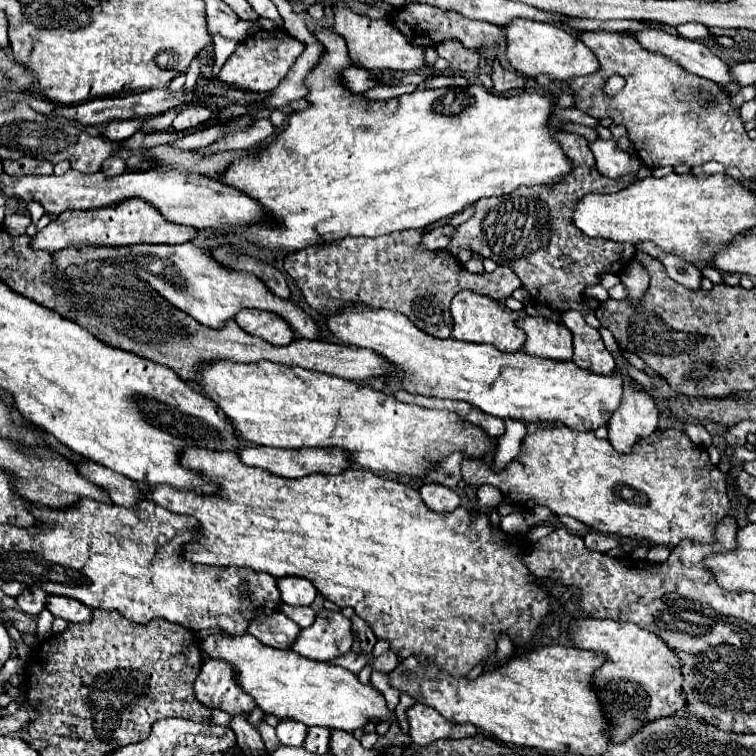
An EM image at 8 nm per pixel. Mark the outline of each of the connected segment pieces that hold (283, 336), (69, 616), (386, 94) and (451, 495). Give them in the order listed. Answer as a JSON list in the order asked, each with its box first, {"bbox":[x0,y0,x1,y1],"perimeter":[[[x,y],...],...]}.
[{"bbox":[234,308,294,346],"perimeter":[[[254,308],[252,310],[240,310],[234,320],[244,332],[258,336],[258,338],[262,338],[274,346],[290,344],[294,338],[290,326],[278,314],[272,314],[272,312],[254,310]]]},{"bbox":[46,596,92,622],"perimeter":[[[48,596],[46,608],[58,616],[64,618],[68,622],[88,622],[92,620],[92,608],[80,604],[78,600],[72,598],[62,598],[62,596]]]},{"bbox":[363,84,417,101],"perimeter":[[[407,84],[402,86],[388,86],[388,85],[377,85],[374,88],[363,93],[365,99],[376,101],[376,100],[388,100],[394,97],[399,97],[403,94],[412,93],[417,89],[417,85]]]},{"bbox":[420,482,460,512],"perimeter":[[[434,482],[422,484],[420,496],[426,502],[426,506],[430,510],[436,510],[436,512],[452,512],[460,506],[458,494],[442,484],[434,484]]]}]

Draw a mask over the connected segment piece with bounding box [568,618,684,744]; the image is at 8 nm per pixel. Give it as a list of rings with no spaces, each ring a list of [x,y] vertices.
[[[574,618],[568,626],[568,634],[572,636],[576,648],[606,656],[606,662],[594,672],[592,688],[600,700],[600,706],[604,706],[602,712],[608,722],[606,736],[612,738],[614,744],[630,740],[648,722],[668,718],[684,708],[680,662],[676,660],[672,648],[668,648],[658,636],[632,622],[598,618]]]

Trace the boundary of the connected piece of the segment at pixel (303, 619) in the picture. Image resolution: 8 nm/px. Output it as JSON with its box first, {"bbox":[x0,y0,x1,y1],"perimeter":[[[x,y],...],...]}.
{"bbox":[278,604,316,628],"perimeter":[[[280,604],[278,606],[288,618],[292,618],[300,628],[308,628],[312,622],[314,622],[314,618],[316,618],[316,612],[310,608],[310,606],[288,606],[288,604]]]}

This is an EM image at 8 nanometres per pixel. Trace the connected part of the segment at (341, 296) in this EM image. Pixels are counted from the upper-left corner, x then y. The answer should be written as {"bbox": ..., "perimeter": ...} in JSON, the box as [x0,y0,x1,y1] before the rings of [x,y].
{"bbox":[284,230,520,338],"perimeter":[[[402,230],[402,232],[392,232],[388,236],[378,236],[378,238],[344,238],[334,244],[316,244],[308,246],[304,250],[292,252],[284,260],[284,270],[292,276],[292,280],[298,284],[302,290],[306,302],[320,314],[324,312],[336,312],[342,306],[350,304],[368,304],[372,308],[390,308],[406,314],[420,330],[424,330],[430,336],[436,338],[450,338],[452,332],[452,316],[450,316],[450,300],[460,292],[460,290],[472,290],[478,294],[484,294],[488,298],[494,298],[498,302],[504,302],[516,288],[520,288],[520,278],[508,268],[508,266],[498,266],[492,274],[470,274],[464,270],[464,266],[454,258],[448,256],[444,250],[428,252],[422,250],[420,238],[426,230]]]}

